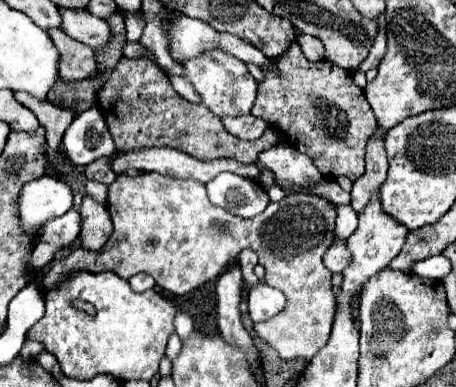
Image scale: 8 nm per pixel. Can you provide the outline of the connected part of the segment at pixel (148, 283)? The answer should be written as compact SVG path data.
M137 273L137 275L133 275L133 277L129 279L129 283L131 283L133 291L137 291L137 293L147 291L155 286L155 280L151 275L147 275L147 273Z

